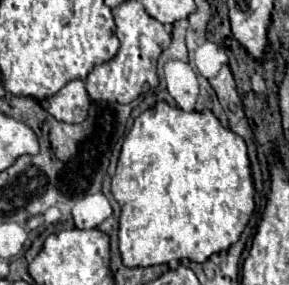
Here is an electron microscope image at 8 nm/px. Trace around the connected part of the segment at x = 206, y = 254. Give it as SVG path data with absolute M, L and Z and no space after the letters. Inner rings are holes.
M156 102L152 108L144 110L136 120L128 136L124 138L122 152L118 158L116 174L112 176L112 194L116 202L122 208L119 218L119 251L122 254L122 262L130 268L134 266L156 266L156 264L168 264L170 260L182 260L188 258L192 262L206 262L212 254L228 250L242 234L246 228L252 212L254 212L254 182L252 182L252 170L250 170L250 158L248 158L248 148L242 136L234 134L230 128L224 128L220 120L210 112L184 112L176 106L168 106L168 102Z

